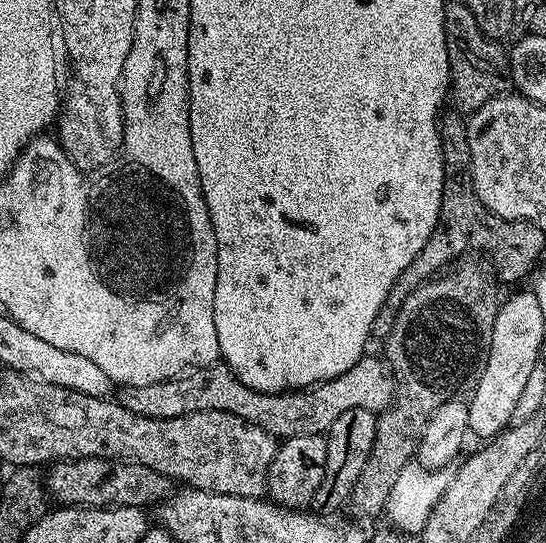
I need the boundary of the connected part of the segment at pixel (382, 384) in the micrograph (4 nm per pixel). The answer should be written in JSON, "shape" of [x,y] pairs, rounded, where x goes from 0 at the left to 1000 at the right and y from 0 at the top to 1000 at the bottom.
{"shape":[[[665,657],[650,672],[643,672],[643,680],[636,680],[636,687],[621,687],[621,694],[606,694],[599,702],[590,705],[579,705],[575,713],[549,713],[546,720],[520,720],[516,727],[498,727],[496,724],[474,724],[467,716],[460,716],[452,709],[445,709],[445,702],[438,702],[438,694],[430,694],[430,687],[419,674],[408,665],[383,670],[381,676],[366,680],[348,681],[344,687],[333,687],[324,692],[322,698],[308,698],[306,702],[295,702],[284,709],[273,709],[273,768],[284,768],[286,772],[311,772],[313,768],[328,768],[330,764],[341,764],[342,761],[357,761],[359,757],[414,757],[423,761],[430,768],[445,768],[445,775],[454,779],[467,779],[473,786],[482,788],[491,801],[505,805],[509,810],[520,812],[533,805],[562,805],[564,801],[595,801],[601,796],[601,786],[608,779],[617,779],[634,770],[650,753],[672,753],[674,757],[700,759],[720,738],[723,726],[723,707],[718,689],[709,674],[703,659],[692,657],[692,661],[676,661],[678,657]]]}

